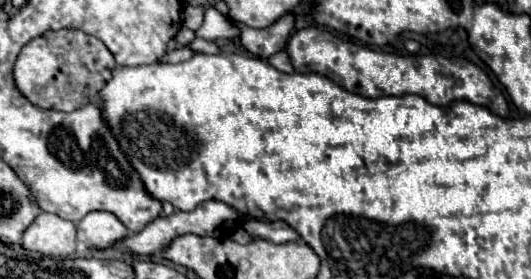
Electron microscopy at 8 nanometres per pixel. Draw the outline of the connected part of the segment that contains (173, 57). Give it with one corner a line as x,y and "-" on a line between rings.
179,48
179,50
175,50
175,52
171,52
171,54
167,54
161,62
183,62
183,60
189,60
191,56
195,56
195,52
191,50
191,48

